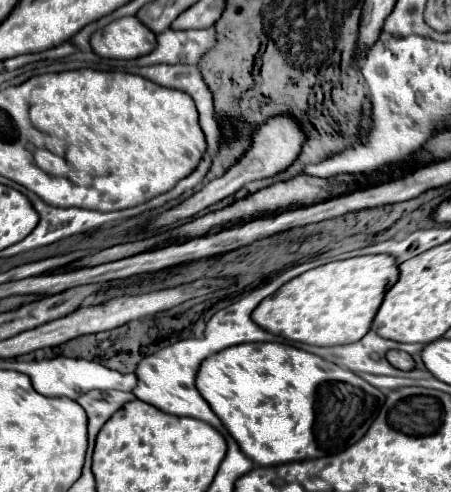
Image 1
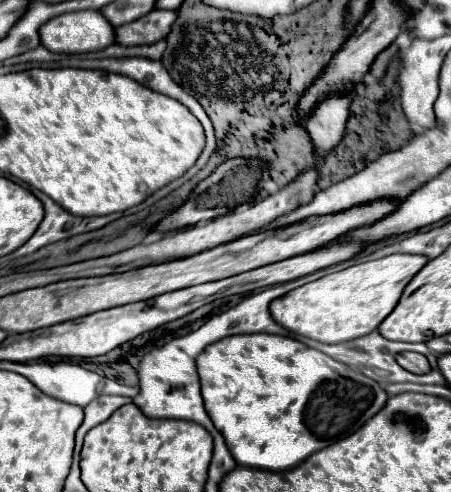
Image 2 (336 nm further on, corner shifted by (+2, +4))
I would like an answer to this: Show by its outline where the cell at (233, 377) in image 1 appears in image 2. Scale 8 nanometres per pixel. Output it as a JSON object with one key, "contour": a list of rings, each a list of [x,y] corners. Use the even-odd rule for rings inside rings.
{"contour":[[[274,334],[228,336],[206,346],[198,356],[198,376],[206,412],[216,430],[226,438],[234,460],[242,466],[262,470],[286,470],[296,466],[310,454],[350,436],[362,422],[380,412],[388,400],[388,394],[376,380],[298,340]]]}

